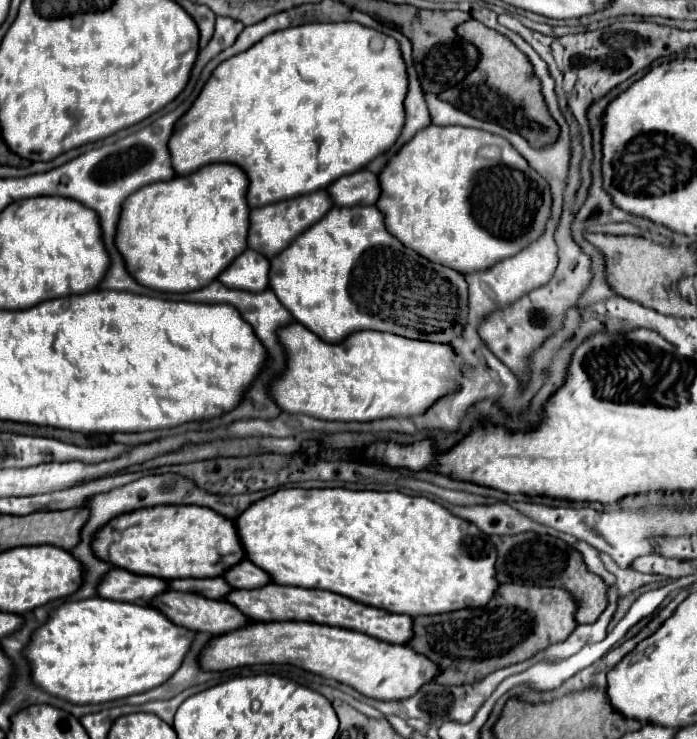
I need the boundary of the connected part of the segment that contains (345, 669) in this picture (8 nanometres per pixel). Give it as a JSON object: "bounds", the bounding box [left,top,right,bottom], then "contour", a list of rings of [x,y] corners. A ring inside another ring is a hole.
{"bounds":[201,622,439,702],"contour":[[[253,622],[215,638],[201,654],[201,666],[205,670],[229,670],[249,664],[293,664],[383,702],[415,696],[421,686],[439,674],[437,664],[413,648],[389,644],[353,630],[309,622]]]}

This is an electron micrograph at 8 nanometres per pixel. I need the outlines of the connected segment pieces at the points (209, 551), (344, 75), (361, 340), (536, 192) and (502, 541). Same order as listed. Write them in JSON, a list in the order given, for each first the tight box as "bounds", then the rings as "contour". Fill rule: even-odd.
[{"bounds":[93,506,247,580],"contour":[[[155,506],[117,516],[97,532],[93,550],[101,560],[117,568],[163,580],[217,578],[247,558],[235,522],[203,506]]]},{"bounds":[169,22,407,208],"contour":[[[337,22],[337,24],[303,24],[287,30],[273,32],[259,40],[255,46],[251,46],[245,52],[239,52],[231,56],[229,60],[221,62],[211,78],[205,82],[201,88],[199,96],[191,104],[191,108],[177,120],[173,134],[169,138],[169,154],[171,154],[171,166],[177,176],[187,176],[201,168],[201,164],[213,164],[213,162],[227,162],[239,166],[247,178],[249,178],[249,192],[247,192],[247,204],[249,208],[257,208],[275,200],[285,200],[285,196],[299,196],[315,190],[323,190],[329,184],[333,184],[339,176],[351,174],[361,170],[367,162],[371,162],[377,154],[385,152],[397,138],[399,138],[399,128],[403,128],[403,96],[407,94],[407,72],[405,72],[405,62],[401,58],[399,44],[385,36],[383,32],[371,30],[367,26],[361,26],[357,22]]]},{"bounds":[269,322,459,422],"contour":[[[291,322],[279,328],[277,334],[281,346],[287,350],[285,372],[275,378],[269,386],[269,396],[283,412],[307,414],[321,420],[339,422],[369,422],[389,416],[417,416],[423,414],[435,400],[459,388],[459,368],[455,364],[455,352],[443,344],[427,344],[419,340],[407,340],[395,334],[383,334],[375,330],[353,332],[339,344],[329,344],[319,340],[311,330],[299,322]]]},{"bounds":[375,126,551,274],"contour":[[[427,126],[419,130],[411,142],[389,158],[379,174],[379,188],[381,194],[375,206],[383,214],[387,230],[397,240],[403,240],[403,246],[419,252],[419,256],[461,274],[489,268],[527,248],[531,240],[543,234],[551,210],[547,182],[529,168],[527,160],[507,140],[465,126]]]},{"bounds":[491,532,609,624],"contour":[[[525,532],[517,536],[491,536],[491,540],[499,554],[497,580],[501,584],[513,582],[513,584],[535,584],[535,586],[559,586],[569,590],[575,596],[575,602],[579,604],[579,612],[575,616],[579,624],[593,624],[607,608],[609,586],[603,582],[601,576],[587,570],[583,556],[567,542],[553,536],[541,536],[535,532]]]}]

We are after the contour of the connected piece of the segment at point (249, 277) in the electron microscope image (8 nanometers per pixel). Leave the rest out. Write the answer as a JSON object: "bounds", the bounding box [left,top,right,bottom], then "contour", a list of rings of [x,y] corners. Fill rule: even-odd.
{"bounds":[219,250,269,292],"contour":[[[245,250],[219,274],[219,282],[227,288],[261,292],[263,288],[267,288],[269,282],[267,272],[269,260],[255,250]]]}

